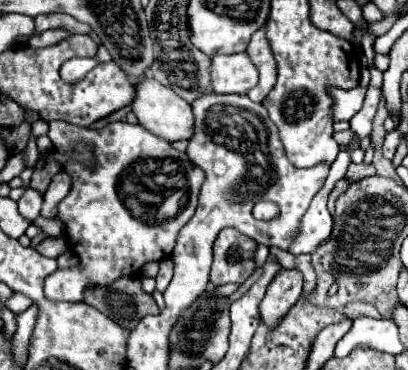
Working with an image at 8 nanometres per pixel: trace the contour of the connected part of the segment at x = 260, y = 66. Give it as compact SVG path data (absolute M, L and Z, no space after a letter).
M259 29L251 37L247 53L249 53L253 65L259 71L259 83L257 83L257 87L247 91L247 97L251 101L255 101L255 103L261 103L267 97L267 93L273 89L275 79L277 79L277 63L273 59L271 47L269 47L269 43L265 39L265 29Z

